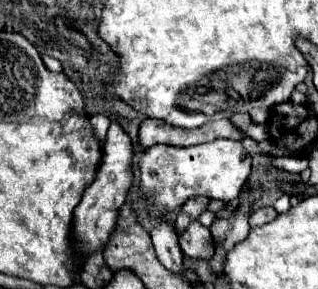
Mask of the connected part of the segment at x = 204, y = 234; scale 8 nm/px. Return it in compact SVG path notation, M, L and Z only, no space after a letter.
M193 221L183 233L179 233L179 247L185 255L195 259L211 259L215 253L211 231L199 221Z

